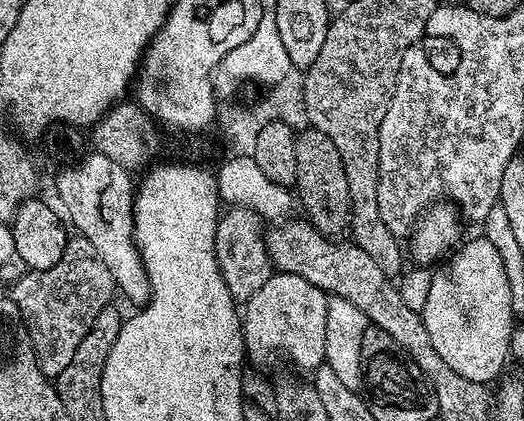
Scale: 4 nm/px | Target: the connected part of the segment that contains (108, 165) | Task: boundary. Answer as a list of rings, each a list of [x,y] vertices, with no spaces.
[[[88,153],[88,158],[80,160],[76,166],[67,166],[59,174],[55,186],[59,189],[59,198],[63,201],[63,206],[67,209],[66,217],[71,217],[70,225],[76,226],[78,237],[89,240],[89,244],[93,244],[93,248],[97,248],[97,256],[101,256],[105,268],[111,270],[112,276],[115,278],[115,284],[120,295],[124,294],[131,302],[139,302],[143,304],[151,297],[151,285],[149,284],[149,276],[145,272],[145,264],[139,255],[139,249],[135,243],[135,195],[136,187],[131,186],[132,175],[125,169],[121,168],[121,164],[116,164],[114,160],[109,160],[109,156],[101,156],[100,154]]]

